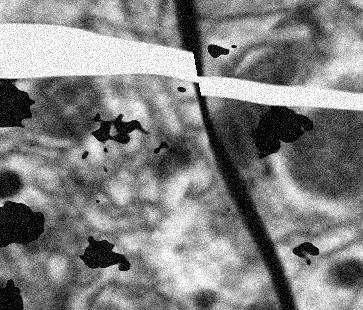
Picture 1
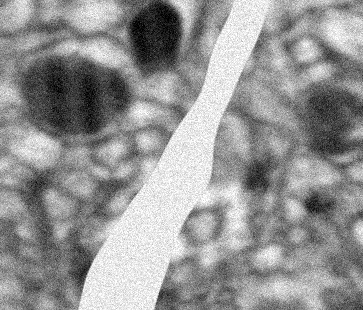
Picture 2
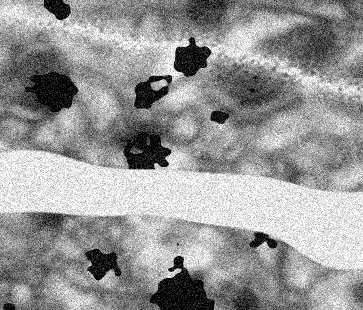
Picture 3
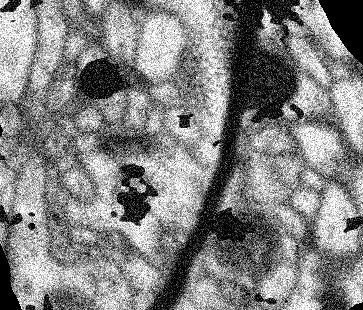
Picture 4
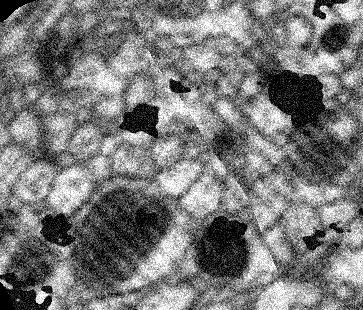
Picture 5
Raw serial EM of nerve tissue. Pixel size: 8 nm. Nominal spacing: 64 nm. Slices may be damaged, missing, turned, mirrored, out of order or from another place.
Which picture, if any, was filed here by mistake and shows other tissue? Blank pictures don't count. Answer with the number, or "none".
none

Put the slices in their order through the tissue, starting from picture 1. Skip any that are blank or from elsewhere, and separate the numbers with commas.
1, 3, 5, 2, 4

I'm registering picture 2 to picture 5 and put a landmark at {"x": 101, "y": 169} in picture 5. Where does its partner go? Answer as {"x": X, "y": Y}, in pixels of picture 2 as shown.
{"x": 83, "y": 156}

